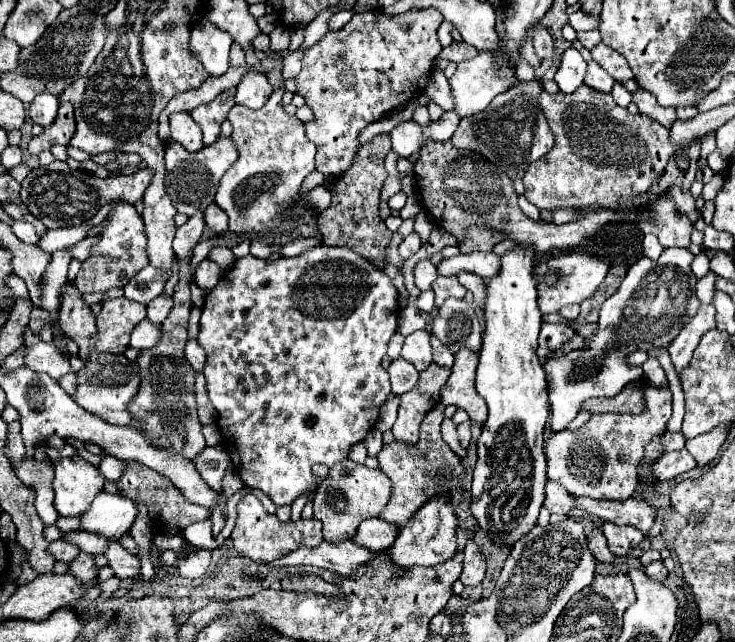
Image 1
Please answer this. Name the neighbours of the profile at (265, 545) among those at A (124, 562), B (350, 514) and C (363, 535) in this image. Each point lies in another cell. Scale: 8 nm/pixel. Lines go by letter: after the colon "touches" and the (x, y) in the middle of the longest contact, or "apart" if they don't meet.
A: apart
B: touches (321, 524)
C: apart

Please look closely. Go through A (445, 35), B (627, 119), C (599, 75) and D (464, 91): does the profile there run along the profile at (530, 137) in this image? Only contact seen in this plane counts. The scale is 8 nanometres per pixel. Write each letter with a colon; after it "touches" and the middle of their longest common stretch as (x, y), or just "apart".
A: apart
B: touches (549, 130)
C: apart
D: touches (490, 102)

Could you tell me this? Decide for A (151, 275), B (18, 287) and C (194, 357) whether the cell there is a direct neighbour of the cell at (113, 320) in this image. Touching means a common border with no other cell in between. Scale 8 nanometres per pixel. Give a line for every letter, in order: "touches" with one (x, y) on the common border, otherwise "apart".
A: touches (135, 300)
B: apart
C: apart

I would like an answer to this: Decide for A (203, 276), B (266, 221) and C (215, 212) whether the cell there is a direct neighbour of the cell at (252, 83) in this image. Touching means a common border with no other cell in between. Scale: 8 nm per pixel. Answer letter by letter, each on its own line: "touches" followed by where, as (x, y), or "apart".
A: apart
B: touches (256, 108)
C: apart

